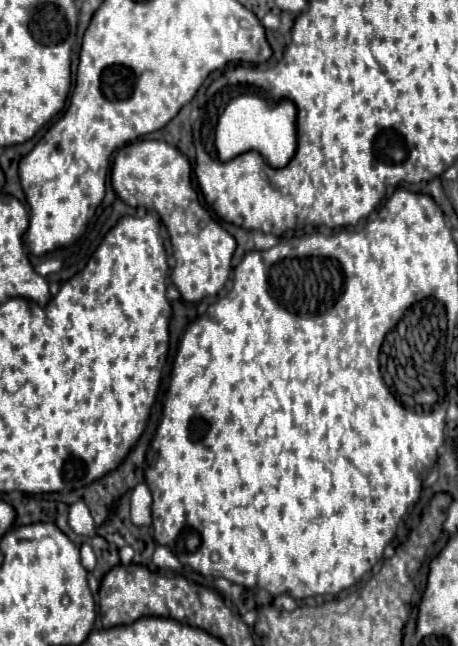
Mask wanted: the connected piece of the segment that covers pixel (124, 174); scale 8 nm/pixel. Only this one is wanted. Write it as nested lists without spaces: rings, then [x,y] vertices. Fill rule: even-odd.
[[[138,140],[138,142],[130,142],[124,148],[118,150],[114,164],[112,164],[112,174],[110,174],[110,182],[112,188],[116,190],[116,194],[132,208],[144,206],[148,210],[156,210],[170,234],[170,242],[172,242],[172,254],[174,254],[174,268],[172,268],[172,282],[174,286],[180,290],[182,298],[186,302],[200,302],[206,296],[218,296],[218,292],[224,288],[228,276],[230,276],[230,260],[236,248],[236,240],[216,222],[212,220],[212,216],[208,214],[206,208],[202,208],[202,204],[198,202],[198,196],[192,188],[190,182],[190,162],[188,158],[174,146],[162,142],[162,140]]]

